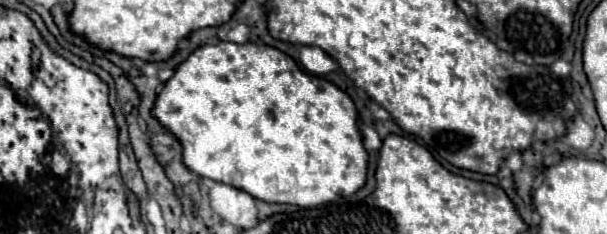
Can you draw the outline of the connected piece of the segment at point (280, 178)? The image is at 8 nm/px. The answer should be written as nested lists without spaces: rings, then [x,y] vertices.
[[[220,41],[216,45],[198,47],[176,69],[174,77],[170,81],[166,81],[162,93],[156,99],[156,105],[154,105],[152,113],[182,143],[182,159],[184,159],[184,165],[190,171],[194,171],[194,173],[198,173],[200,177],[206,177],[206,179],[228,183],[228,185],[232,185],[236,189],[242,189],[242,191],[250,193],[252,197],[256,197],[260,201],[266,201],[266,203],[288,203],[288,205],[298,205],[298,207],[314,207],[314,205],[324,205],[324,203],[330,203],[330,201],[338,201],[338,197],[344,197],[344,195],[346,197],[354,195],[366,183],[368,151],[364,149],[362,131],[358,127],[358,111],[356,111],[352,99],[342,89],[338,89],[334,83],[330,83],[322,77],[316,77],[312,73],[306,73],[304,69],[298,67],[298,63],[290,55],[286,55],[286,53],[282,53],[274,47],[268,47],[268,45],[266,45],[266,49],[258,49],[252,43],[236,45],[236,43]]]

